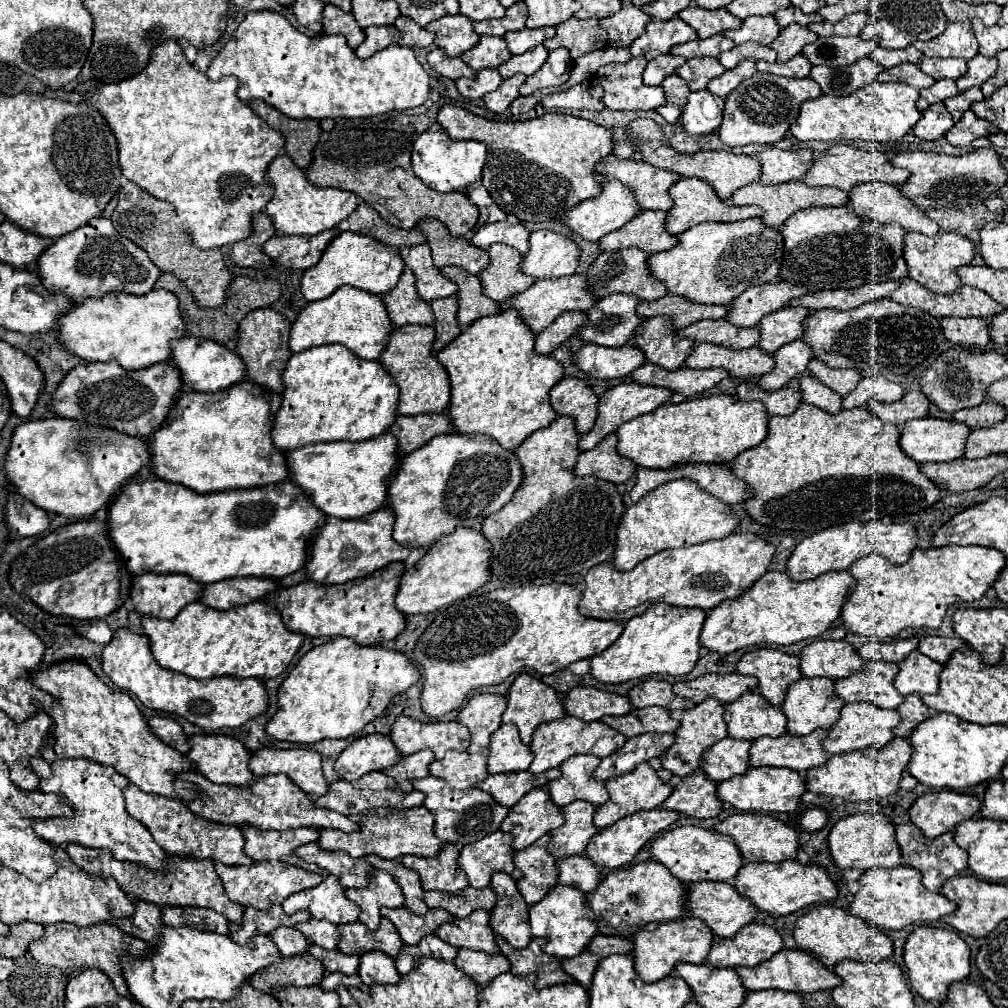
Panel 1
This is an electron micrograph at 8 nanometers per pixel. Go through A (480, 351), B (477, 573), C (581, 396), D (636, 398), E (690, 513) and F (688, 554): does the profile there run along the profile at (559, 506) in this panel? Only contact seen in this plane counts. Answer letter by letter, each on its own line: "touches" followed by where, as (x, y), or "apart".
A: touches (536, 430)
B: touches (491, 553)
C: touches (574, 421)
D: touches (578, 443)
E: touches (616, 533)
F: touches (598, 564)

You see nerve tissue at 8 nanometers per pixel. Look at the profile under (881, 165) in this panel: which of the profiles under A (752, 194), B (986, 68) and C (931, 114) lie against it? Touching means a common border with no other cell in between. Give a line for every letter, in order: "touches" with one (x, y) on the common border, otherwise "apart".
A: touches (825, 185)
B: apart
C: apart

